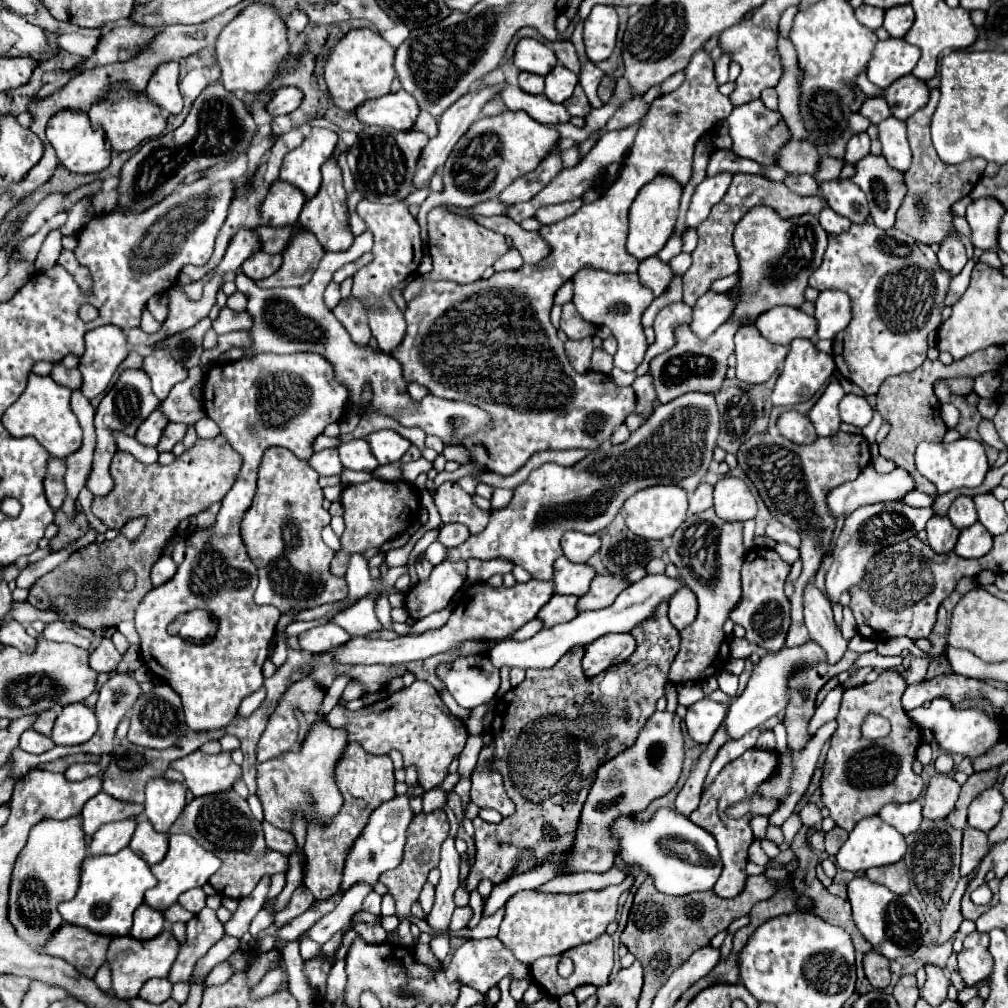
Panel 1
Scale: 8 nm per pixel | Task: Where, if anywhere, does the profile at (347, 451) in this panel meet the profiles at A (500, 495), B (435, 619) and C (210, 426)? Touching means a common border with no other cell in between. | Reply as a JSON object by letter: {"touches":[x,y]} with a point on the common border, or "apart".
{"A":"apart","B":"apart","C":"apart"}

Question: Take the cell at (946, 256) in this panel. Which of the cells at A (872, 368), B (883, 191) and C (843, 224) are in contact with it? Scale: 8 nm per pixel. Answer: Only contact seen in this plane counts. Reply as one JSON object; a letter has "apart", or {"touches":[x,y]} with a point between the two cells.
{"A":{"touches":[942,267]},"B":"apart","C":"apart"}

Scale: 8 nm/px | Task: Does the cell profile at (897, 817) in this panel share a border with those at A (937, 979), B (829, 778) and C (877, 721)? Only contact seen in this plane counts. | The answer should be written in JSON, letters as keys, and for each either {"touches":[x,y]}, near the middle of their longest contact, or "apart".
{"A":"apart","B":{"touches":[896,802]},"C":"apart"}

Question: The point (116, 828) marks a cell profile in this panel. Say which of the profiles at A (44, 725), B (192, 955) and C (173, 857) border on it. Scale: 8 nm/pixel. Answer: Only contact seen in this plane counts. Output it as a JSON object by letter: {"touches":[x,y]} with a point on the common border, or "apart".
{"A":"apart","B":"apart","C":"apart"}

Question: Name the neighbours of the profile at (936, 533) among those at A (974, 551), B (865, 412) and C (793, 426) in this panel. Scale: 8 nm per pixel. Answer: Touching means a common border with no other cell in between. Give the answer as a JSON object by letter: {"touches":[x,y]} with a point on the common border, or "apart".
{"A":{"touches":[956,541]},"B":"apart","C":"apart"}

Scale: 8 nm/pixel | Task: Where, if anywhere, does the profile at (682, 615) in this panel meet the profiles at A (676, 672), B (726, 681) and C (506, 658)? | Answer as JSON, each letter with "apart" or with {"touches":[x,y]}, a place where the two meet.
{"A":{"touches":[696,609]},"B":"apart","C":{"touches":[675,592]}}

